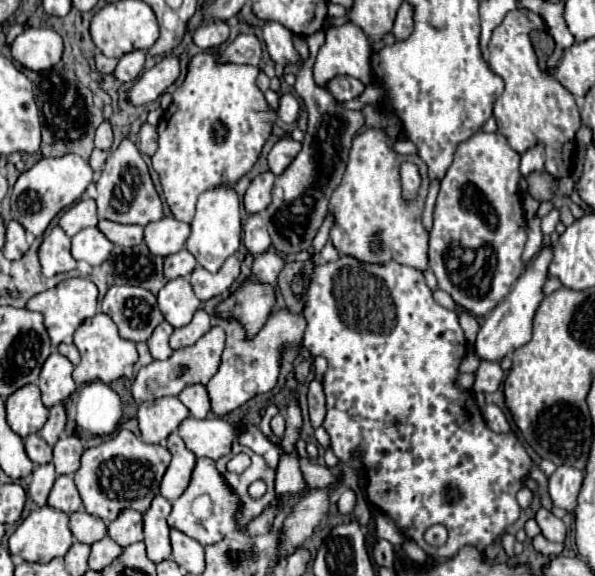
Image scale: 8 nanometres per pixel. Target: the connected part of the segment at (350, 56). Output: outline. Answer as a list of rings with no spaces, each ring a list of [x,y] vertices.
[[[346,22],[342,26],[328,26],[324,30],[324,34],[326,34],[324,46],[320,46],[318,56],[316,56],[316,64],[314,64],[314,80],[316,80],[316,84],[326,86],[328,80],[332,80],[334,76],[340,76],[340,74],[356,76],[364,84],[370,84],[372,82],[372,76],[370,76],[372,48],[370,48],[370,42],[368,42],[368,36],[364,34],[364,30],[360,26],[356,26],[356,24]]]

